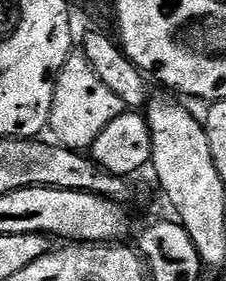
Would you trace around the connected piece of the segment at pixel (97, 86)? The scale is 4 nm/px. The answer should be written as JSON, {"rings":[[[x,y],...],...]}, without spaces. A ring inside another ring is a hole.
{"rings":[[[73,52],[67,57],[67,63],[61,68],[55,79],[55,99],[51,109],[49,123],[50,133],[55,133],[58,145],[69,150],[86,151],[101,136],[101,132],[119,114],[124,113],[125,107],[117,95],[105,88],[101,76],[91,67],[90,60],[82,52]]]}

